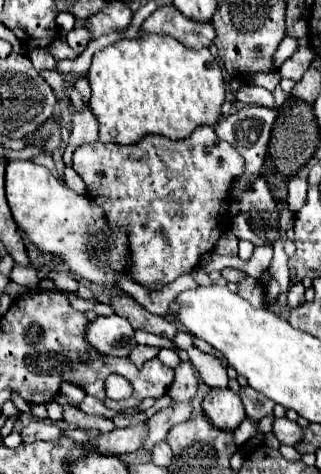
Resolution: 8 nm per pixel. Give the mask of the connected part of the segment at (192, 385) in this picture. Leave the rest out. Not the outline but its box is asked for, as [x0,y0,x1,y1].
[168,363,198,401]

